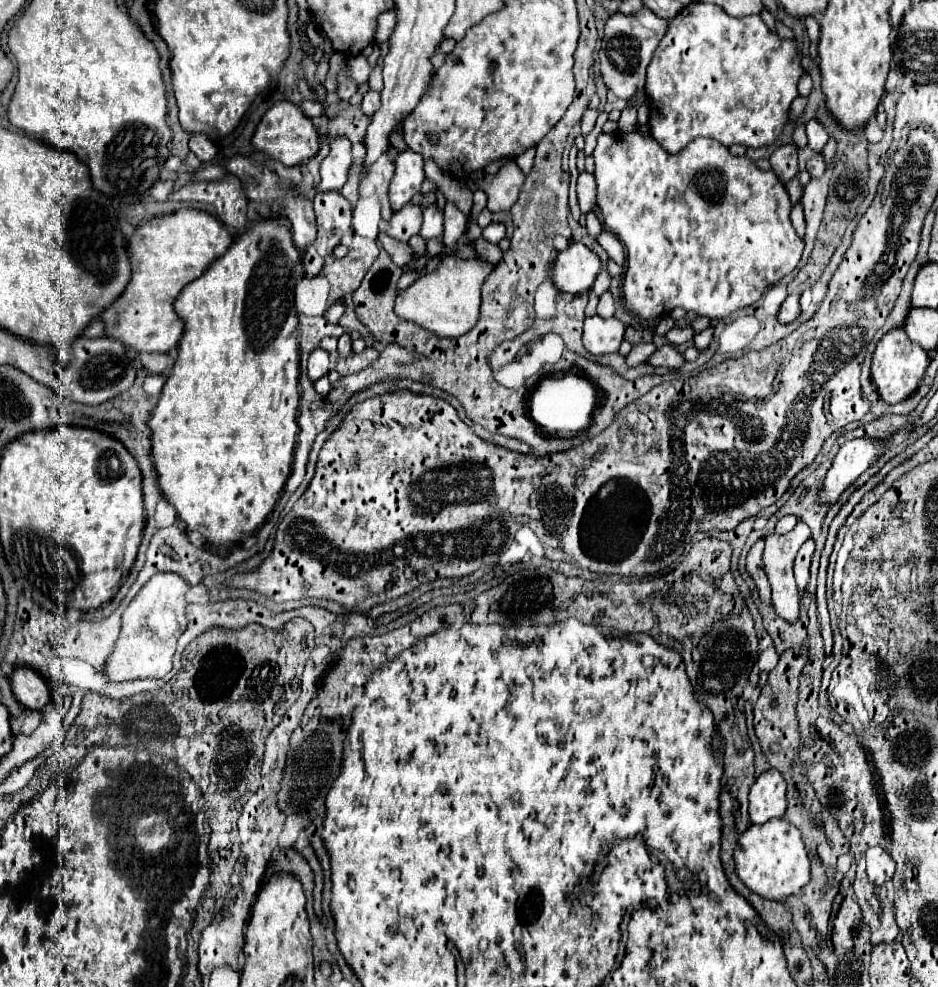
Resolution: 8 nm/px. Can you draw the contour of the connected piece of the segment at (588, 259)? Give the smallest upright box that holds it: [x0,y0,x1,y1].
[552,243,600,293]

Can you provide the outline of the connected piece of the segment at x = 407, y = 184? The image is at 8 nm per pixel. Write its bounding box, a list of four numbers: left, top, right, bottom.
[390,149,424,211]

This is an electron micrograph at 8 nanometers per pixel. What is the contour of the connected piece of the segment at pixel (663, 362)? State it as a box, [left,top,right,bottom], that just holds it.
[648,345,686,369]

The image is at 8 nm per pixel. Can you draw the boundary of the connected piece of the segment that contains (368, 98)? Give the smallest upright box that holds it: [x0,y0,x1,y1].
[362,91,380,115]

